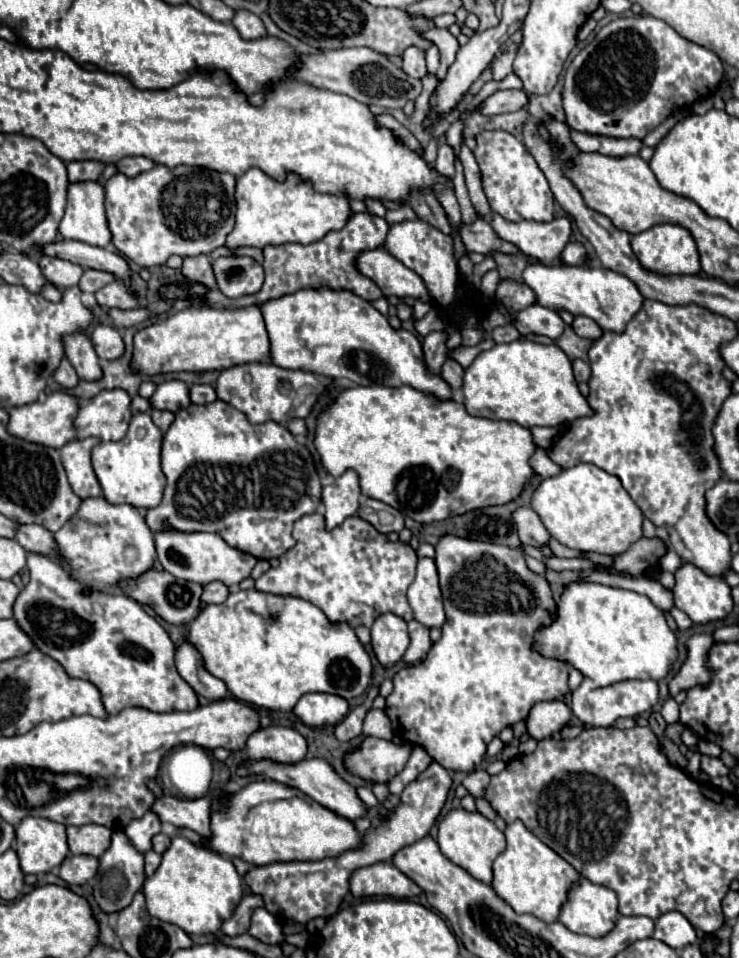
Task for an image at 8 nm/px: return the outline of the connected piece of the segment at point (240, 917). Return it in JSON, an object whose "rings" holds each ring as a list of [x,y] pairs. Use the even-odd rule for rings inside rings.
{"rings":[[[256,894],[244,896],[242,902],[236,906],[234,914],[232,914],[226,922],[222,922],[222,928],[220,928],[220,930],[222,930],[226,936],[238,936],[238,934],[248,932],[250,916],[252,916],[254,908],[258,908],[258,906],[262,906],[262,904],[264,904],[262,898],[256,896]]]}

